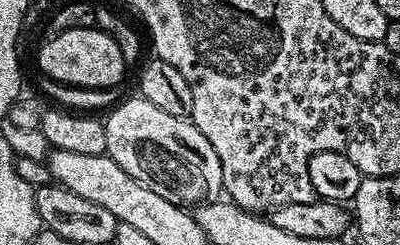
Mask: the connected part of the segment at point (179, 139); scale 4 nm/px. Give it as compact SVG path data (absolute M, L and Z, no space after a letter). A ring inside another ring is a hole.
M134 99L117 105L105 116L106 155L111 156L113 162L117 162L121 170L125 170L125 174L137 178L141 186L149 186L153 194L161 194L165 202L180 206L198 206L220 199L223 192L221 162L217 158L217 150L209 146L209 138L205 138L205 134L201 134L201 130L197 130L197 126L192 124L190 119L165 114L165 110L157 110L157 106L153 106L153 102L148 100Z

